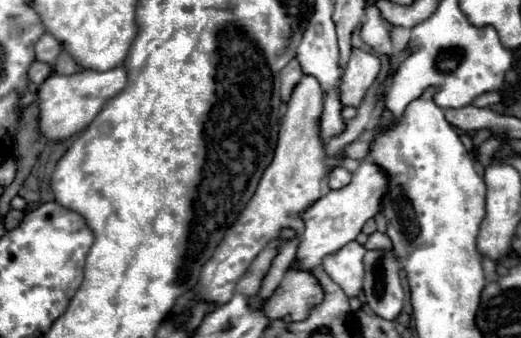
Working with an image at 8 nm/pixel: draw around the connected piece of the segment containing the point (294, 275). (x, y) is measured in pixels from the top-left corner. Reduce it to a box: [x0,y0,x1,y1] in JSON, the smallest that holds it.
[265,271,323,319]

